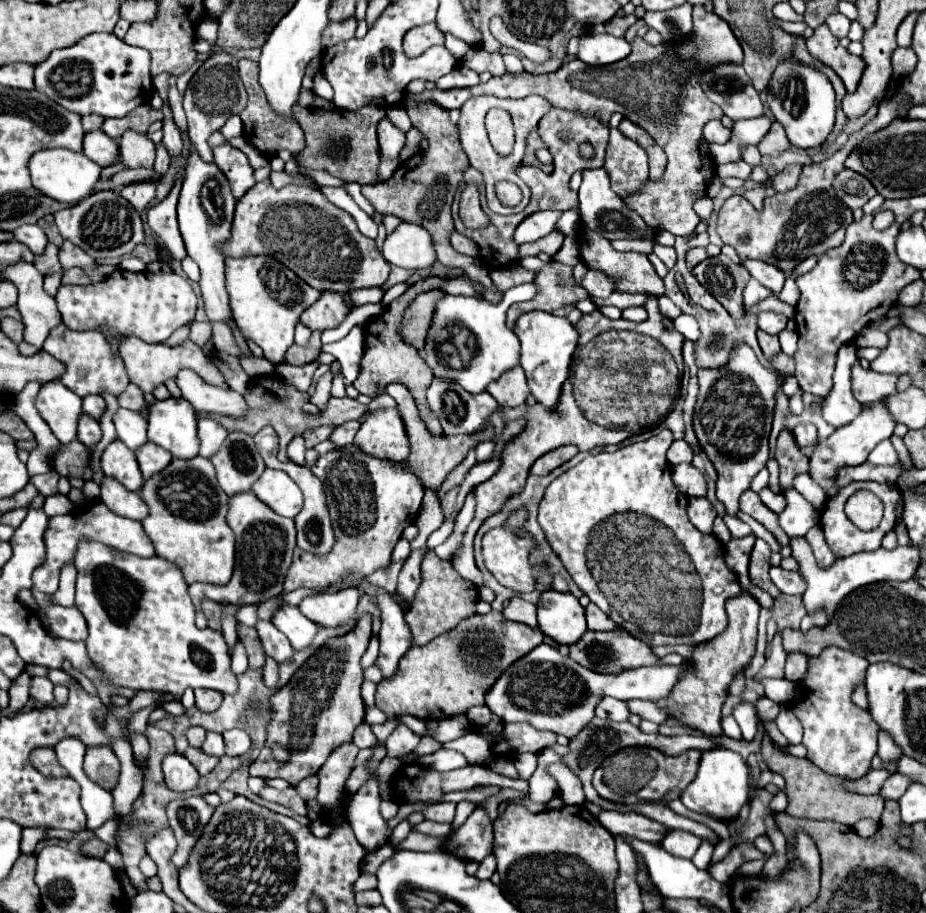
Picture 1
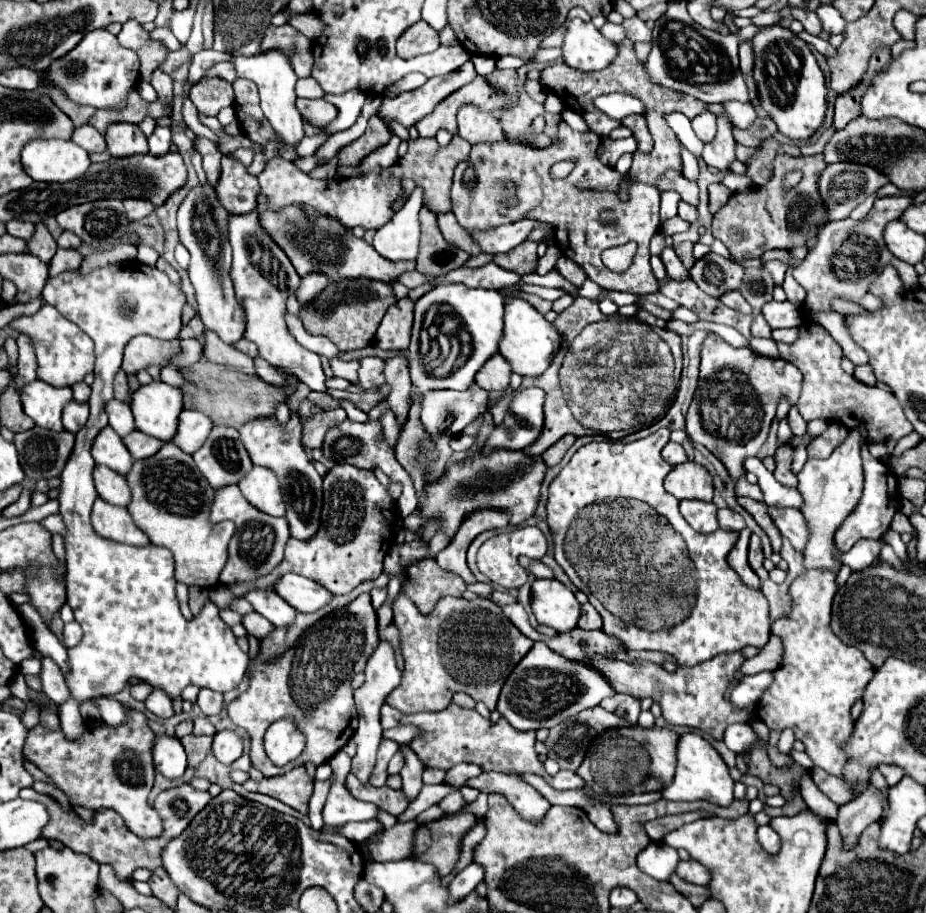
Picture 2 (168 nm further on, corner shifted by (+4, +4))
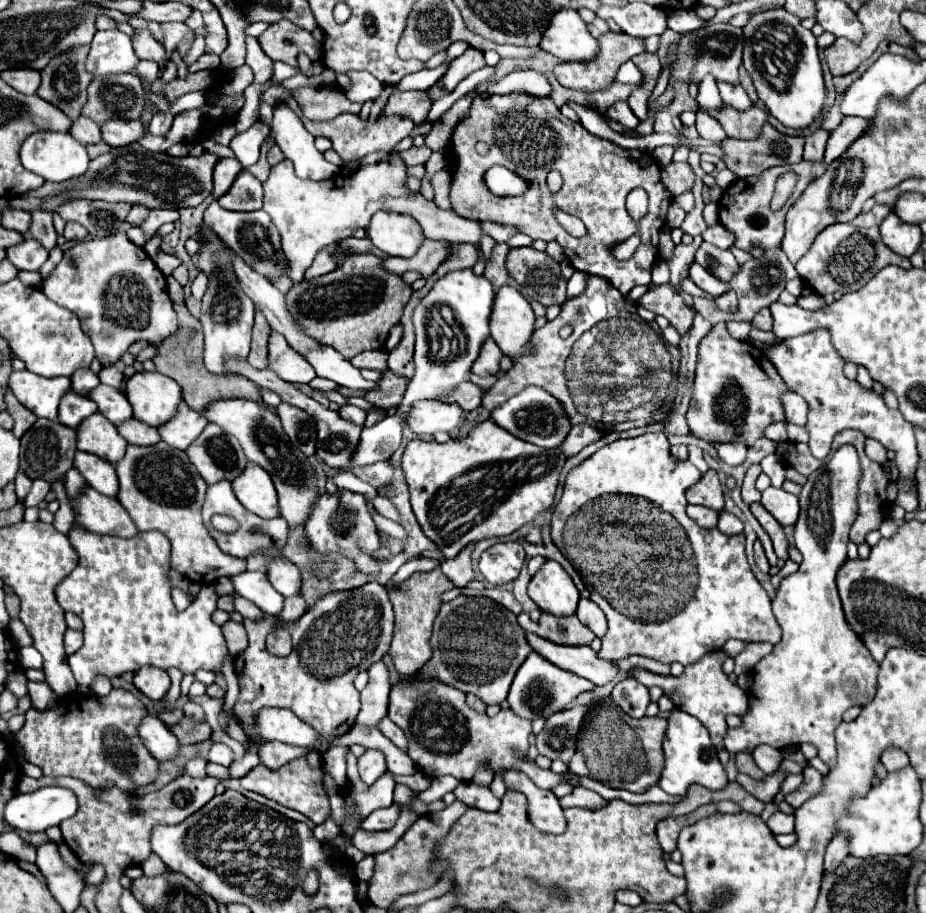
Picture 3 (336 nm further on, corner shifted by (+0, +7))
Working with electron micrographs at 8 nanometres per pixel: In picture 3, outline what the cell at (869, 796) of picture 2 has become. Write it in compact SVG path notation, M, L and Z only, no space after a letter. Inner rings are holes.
M834 837L824 853L824 873L834 873L838 865L844 861L844 857L846 857L846 841L842 841L842 837Z

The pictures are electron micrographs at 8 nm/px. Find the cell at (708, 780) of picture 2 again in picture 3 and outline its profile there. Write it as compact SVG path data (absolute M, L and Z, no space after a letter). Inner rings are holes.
M672 709L670 717L668 717L668 727L666 727L662 747L664 747L664 769L662 769L658 785L666 793L686 795L688 787L694 785L694 783L704 785L712 791L718 791L718 789L726 787L728 779L726 779L724 767L718 761L716 749L714 749L708 733L706 733L706 727L698 719L682 713L680 709Z

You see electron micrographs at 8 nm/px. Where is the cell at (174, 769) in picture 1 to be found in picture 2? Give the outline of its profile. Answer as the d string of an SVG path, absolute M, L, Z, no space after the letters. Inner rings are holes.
M172 736L156 738L152 754L154 754L156 772L160 772L168 780L182 778L182 774L188 768L186 752L184 752L184 748L182 748L178 738L172 738Z

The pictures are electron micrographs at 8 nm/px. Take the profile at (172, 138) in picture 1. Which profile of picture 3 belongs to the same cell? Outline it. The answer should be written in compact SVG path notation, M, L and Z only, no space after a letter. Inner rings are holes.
M134 29L132 43L134 43L134 53L140 59L150 59L150 61L156 61L158 65L164 63L164 47L154 39L152 31Z

